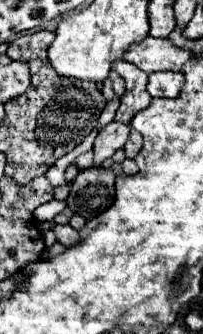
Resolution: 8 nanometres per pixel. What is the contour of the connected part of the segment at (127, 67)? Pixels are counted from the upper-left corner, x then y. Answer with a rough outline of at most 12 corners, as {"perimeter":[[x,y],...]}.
{"perimeter":[[114,62],[126,92],[114,120],[130,124],[152,102],[148,74],[134,64]]}

